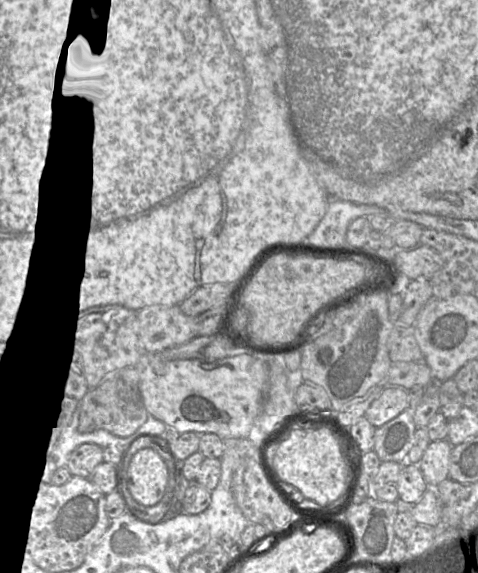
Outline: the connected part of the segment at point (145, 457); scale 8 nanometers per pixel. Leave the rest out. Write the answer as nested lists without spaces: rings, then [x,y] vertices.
[[[140,449],[130,458],[126,483],[130,495],[138,504],[154,506],[166,491],[168,466],[153,449]]]

